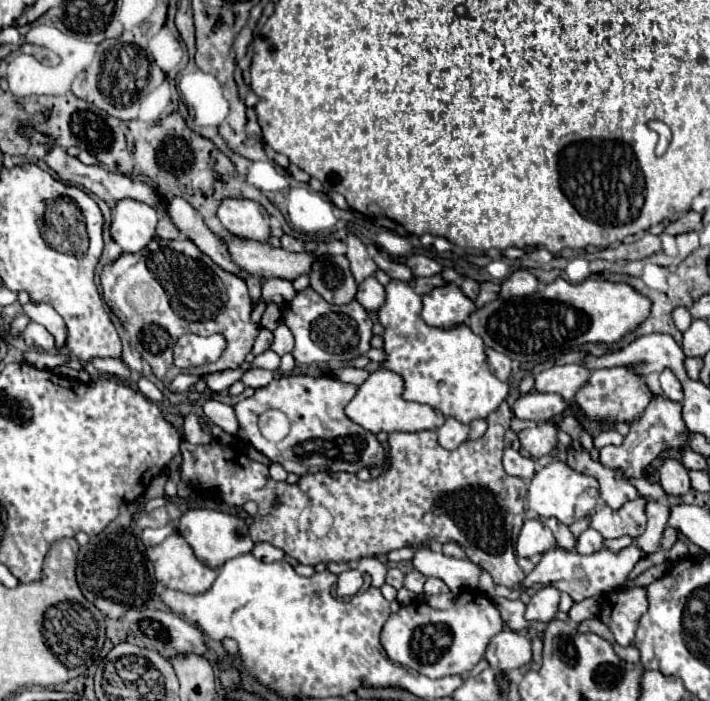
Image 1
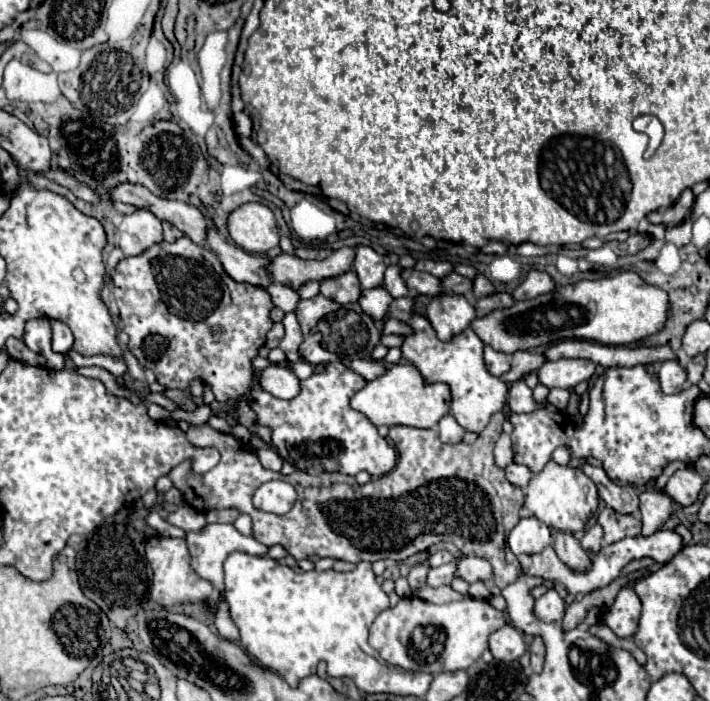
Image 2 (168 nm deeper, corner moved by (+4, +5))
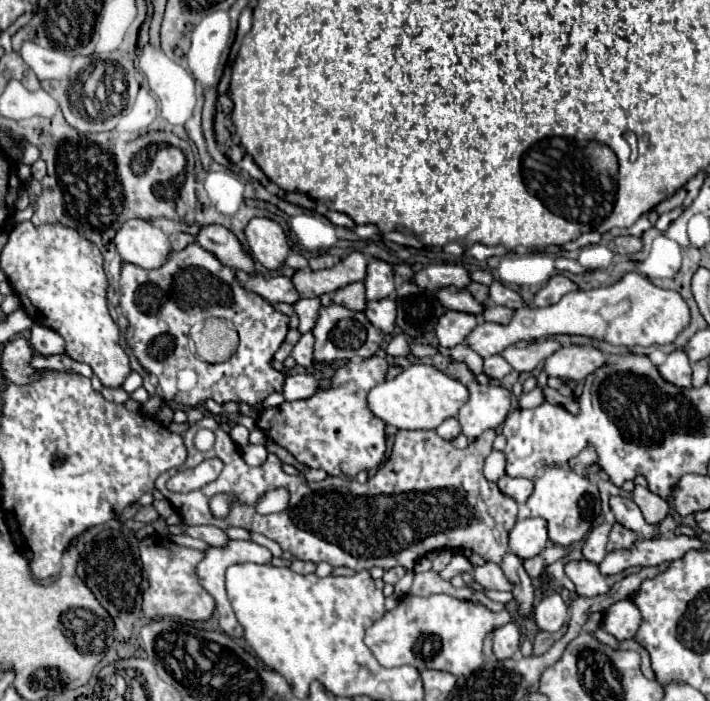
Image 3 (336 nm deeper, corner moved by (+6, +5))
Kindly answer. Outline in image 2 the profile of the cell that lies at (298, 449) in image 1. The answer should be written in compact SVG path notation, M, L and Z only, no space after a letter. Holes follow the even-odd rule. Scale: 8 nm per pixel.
M332 362L324 372L300 380L300 394L296 398L280 400L254 388L248 394L248 406L256 412L256 424L272 428L272 444L282 460L298 470L328 470L350 476L366 470L372 476L384 476L394 468L396 452L364 414L350 408L350 396L364 388L364 384L366 380L348 370L344 362Z

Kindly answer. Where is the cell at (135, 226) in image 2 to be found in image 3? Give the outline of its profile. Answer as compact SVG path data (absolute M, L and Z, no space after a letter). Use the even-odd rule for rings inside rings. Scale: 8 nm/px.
M128 220L116 232L114 238L116 250L124 262L142 266L142 268L158 268L166 262L172 252L168 236L146 220Z

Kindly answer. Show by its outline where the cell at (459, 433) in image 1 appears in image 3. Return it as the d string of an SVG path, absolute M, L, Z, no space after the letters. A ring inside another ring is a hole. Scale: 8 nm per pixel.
M448 418L448 420L444 420L444 422L438 426L436 432L438 432L444 440L452 440L452 438L456 438L456 436L460 434L460 424L458 424L456 418Z

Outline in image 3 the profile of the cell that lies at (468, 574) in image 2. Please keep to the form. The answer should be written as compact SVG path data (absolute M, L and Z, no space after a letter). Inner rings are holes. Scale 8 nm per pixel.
M486 562L484 566L476 566L474 580L482 588L486 588L486 590L504 590L504 592L510 592L514 588L514 584L504 576L500 566L494 564L494 562Z

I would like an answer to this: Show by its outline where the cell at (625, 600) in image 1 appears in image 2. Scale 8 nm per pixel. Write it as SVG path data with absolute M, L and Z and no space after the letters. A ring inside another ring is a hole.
M626 586L618 592L614 604L604 614L604 624L608 624L616 636L630 638L638 628L638 616L640 616L640 598L636 596L634 588Z

